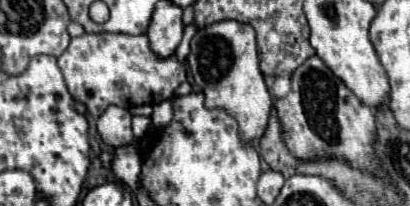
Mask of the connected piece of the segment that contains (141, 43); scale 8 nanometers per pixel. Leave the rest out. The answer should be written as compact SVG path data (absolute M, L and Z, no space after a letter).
M84 33L74 37L58 57L70 95L88 107L92 117L100 117L108 105L130 107L170 99L176 87L186 81L186 67L176 55L160 59L148 43L146 33L132 37L122 33Z

